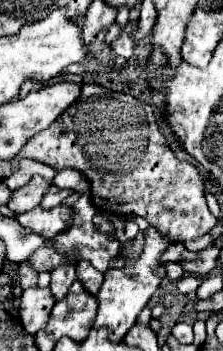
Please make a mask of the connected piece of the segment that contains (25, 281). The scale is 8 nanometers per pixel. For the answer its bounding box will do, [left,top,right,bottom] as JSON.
[19,262,37,288]

